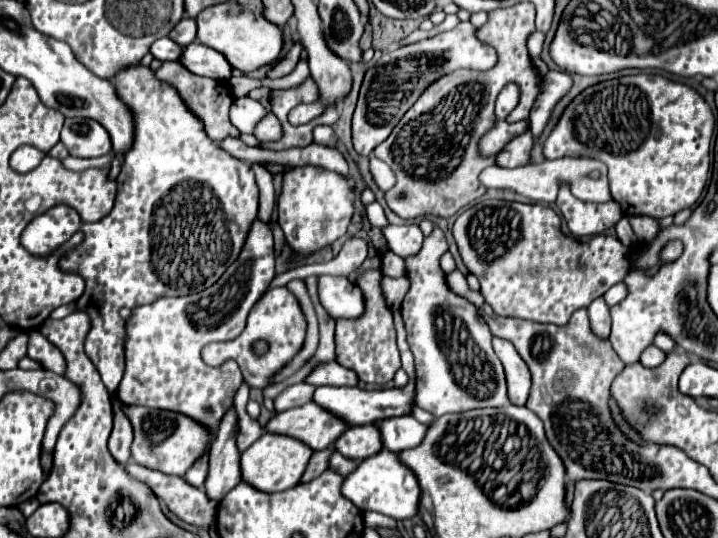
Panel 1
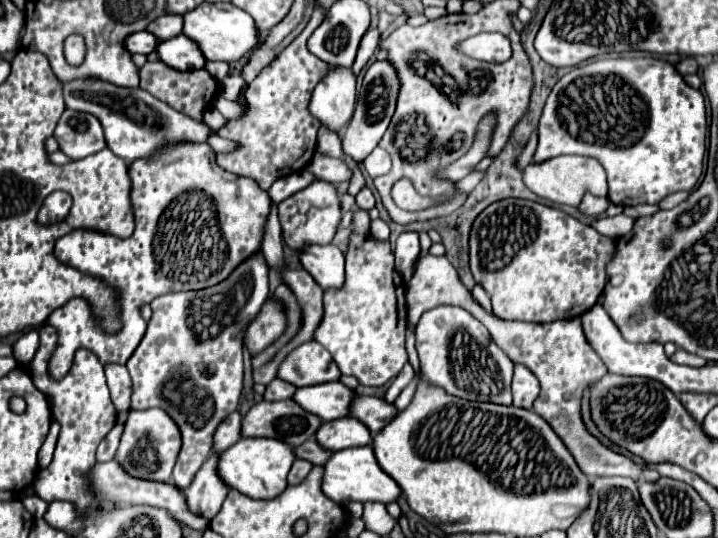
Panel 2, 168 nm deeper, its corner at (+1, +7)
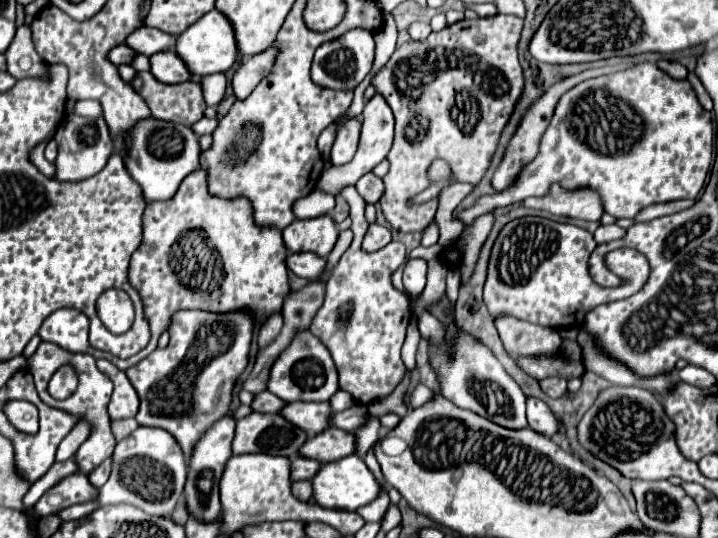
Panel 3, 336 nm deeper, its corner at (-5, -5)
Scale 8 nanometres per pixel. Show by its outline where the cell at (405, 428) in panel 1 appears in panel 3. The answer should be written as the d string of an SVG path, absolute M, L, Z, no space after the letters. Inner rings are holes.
M355 404L351 406L349 410L343 410L343 412L337 412L337 414L331 414L331 420L329 424L335 426L335 428L341 428L341 430L347 430L347 432L353 432L355 428L359 428L367 418L367 406L361 406L361 404Z

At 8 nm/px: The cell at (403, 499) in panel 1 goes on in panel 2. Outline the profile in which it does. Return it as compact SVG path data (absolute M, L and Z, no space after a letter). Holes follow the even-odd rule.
M361 446L361 448L347 448L335 452L329 462L325 464L325 476L323 476L323 492L335 500L337 504L349 504L353 500L357 502L381 502L381 504L391 504L397 502L403 490L399 484L379 466L373 448L371 446Z

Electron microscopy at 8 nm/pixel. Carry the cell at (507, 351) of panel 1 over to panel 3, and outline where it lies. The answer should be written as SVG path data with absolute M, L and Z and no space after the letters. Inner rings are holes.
M527 398L527 420L529 420L529 428L543 436L553 438L559 432L557 418L549 410L549 406L537 398Z

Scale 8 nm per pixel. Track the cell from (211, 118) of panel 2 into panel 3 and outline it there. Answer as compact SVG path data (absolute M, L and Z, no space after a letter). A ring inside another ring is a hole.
M201 118L199 122L195 122L193 126L191 126L191 130L195 130L195 134L197 136L201 136L201 134L211 134L213 130L215 130L215 124L217 124L217 120L215 118Z

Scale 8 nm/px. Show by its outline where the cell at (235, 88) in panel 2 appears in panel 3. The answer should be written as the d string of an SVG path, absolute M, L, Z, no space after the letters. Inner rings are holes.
M217 72L217 74L209 74L201 78L201 88L203 88L203 98L207 102L207 106L217 106L223 100L225 94L225 74Z

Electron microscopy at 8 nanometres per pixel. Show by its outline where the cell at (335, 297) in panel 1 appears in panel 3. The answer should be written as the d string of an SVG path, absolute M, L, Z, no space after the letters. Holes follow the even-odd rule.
M297 252L297 254L289 254L285 258L285 264L297 276L303 276L307 280L319 280L325 268L325 258L319 258L313 252Z

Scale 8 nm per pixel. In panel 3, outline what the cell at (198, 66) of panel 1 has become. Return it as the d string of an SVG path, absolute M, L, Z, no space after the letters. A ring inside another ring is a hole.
M173 50L157 52L149 60L151 60L151 74L163 84L179 84L179 82L189 80L191 76L185 64L179 60L179 56L175 56Z

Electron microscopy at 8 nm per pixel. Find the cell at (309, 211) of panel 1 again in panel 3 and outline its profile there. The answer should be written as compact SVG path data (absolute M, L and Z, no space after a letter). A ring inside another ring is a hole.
M331 216L311 220L295 220L291 228L283 230L283 244L289 252L313 252L327 258L337 242L337 226Z

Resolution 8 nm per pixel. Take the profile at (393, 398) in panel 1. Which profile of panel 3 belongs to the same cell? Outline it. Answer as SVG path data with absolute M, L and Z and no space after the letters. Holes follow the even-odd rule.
M291 402L291 404L283 406L281 416L285 420L289 420L289 424L295 424L297 428L301 428L309 434L317 434L329 426L331 408L329 408L329 402L323 402L323 404L319 404L319 402L311 402L311 404Z

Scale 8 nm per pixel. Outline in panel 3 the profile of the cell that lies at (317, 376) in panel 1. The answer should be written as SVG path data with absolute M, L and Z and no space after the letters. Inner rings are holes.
M301 330L271 366L267 390L279 396L283 402L295 402L295 400L327 402L339 390L339 384L337 384L335 364L325 344L317 336L313 336L309 330Z

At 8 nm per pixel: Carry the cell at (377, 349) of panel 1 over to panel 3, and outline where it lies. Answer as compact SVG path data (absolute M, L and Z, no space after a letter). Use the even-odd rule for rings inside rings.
M353 186L343 188L341 196L351 206L353 242L345 250L345 254L341 256L337 266L333 268L333 272L331 272L327 284L325 284L323 306L317 310L317 314L315 314L309 328L329 348L329 352L333 356L333 362L337 366L337 374L339 374L339 388L349 392L355 398L357 404L367 406L375 400L381 400L381 398L389 396L407 372L407 368L401 360L401 346L403 346L403 340L405 340L405 330L407 330L409 320L411 320L411 306L409 306L407 296L401 294L399 290L395 290L393 284L391 284L391 274L405 262L407 252L405 252L405 246L401 242L389 242L385 248L381 248L377 252L363 252L361 250L361 240L363 240L363 236L367 232L367 224L369 224L365 220L365 200L359 196L359 192Z

